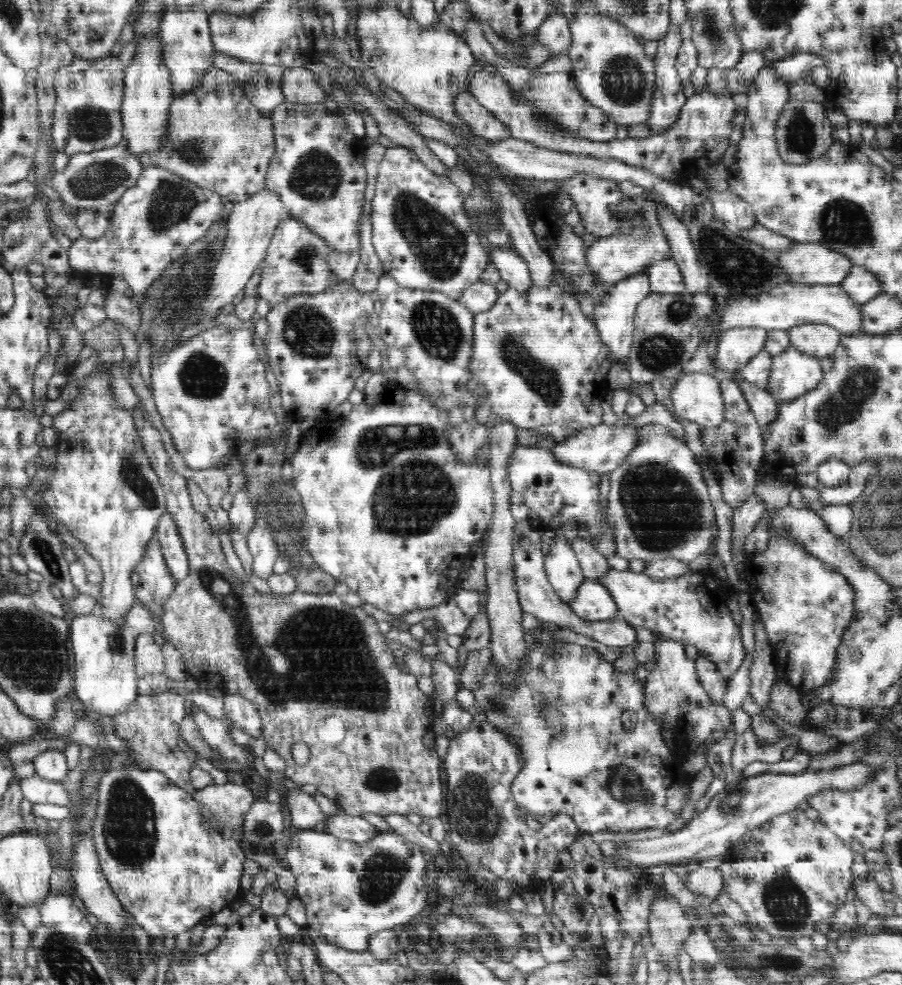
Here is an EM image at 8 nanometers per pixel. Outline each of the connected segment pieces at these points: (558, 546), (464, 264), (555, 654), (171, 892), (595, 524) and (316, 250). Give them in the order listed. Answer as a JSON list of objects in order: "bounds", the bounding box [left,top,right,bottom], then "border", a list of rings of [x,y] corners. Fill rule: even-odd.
[{"bounds":[545,536,585,605],"border":[[[552,536],[549,553],[545,556],[545,571],[554,592],[568,605],[582,586],[585,576],[571,541],[564,536]]]},{"bounds":[371,145,489,300],"border":[[[402,145],[386,148],[378,164],[371,204],[372,244],[384,267],[384,275],[396,280],[400,287],[440,291],[453,300],[460,300],[464,289],[480,281],[489,256],[464,212],[462,193],[447,176],[439,177],[430,172],[415,152]]]},{"bounds":[472,643,694,836],"border":[[[534,643],[526,650],[526,668],[522,672],[506,670],[502,676],[497,676],[493,662],[490,662],[480,686],[472,692],[476,710],[484,713],[499,732],[510,735],[519,746],[525,764],[512,782],[511,794],[514,794],[513,800],[528,822],[546,814],[568,813],[574,817],[580,833],[591,836],[606,829],[638,832],[648,828],[666,828],[680,817],[690,798],[690,784],[694,777],[683,770],[684,758],[678,757],[667,746],[661,735],[662,724],[648,715],[643,685],[633,671],[617,671],[598,652],[585,646],[565,643],[548,650]],[[626,709],[638,715],[632,730],[624,730],[622,726],[622,715]],[[618,764],[626,764],[642,776],[644,788],[652,798],[650,802],[626,804],[608,792],[608,782],[612,780],[610,772]]]},{"bounds":[92,766,247,938],"border":[[[132,766],[132,768],[124,768],[124,770],[108,769],[105,773],[98,789],[98,806],[96,807],[96,816],[92,828],[94,845],[97,848],[102,873],[108,879],[114,895],[118,897],[124,910],[132,913],[136,922],[146,930],[150,938],[162,938],[166,935],[176,936],[181,932],[190,930],[196,925],[203,924],[207,918],[212,917],[213,914],[220,912],[223,908],[229,907],[241,896],[240,880],[244,873],[244,863],[247,860],[245,844],[239,837],[216,831],[212,821],[206,819],[206,815],[202,813],[201,803],[197,802],[192,794],[182,788],[178,788],[176,784],[172,784],[169,777],[158,770],[143,770],[142,768],[137,768],[137,766]]]},{"bounds":[508,446,616,557],"border":[[[516,446],[508,460],[508,479],[542,527],[556,530],[577,521],[590,531],[593,547],[605,557],[616,553],[614,527],[600,503],[600,473],[562,463],[550,449]]]},{"bounds":[256,217,334,307],"border":[[[289,217],[280,221],[265,260],[260,264],[261,280],[256,290],[258,297],[274,307],[286,303],[286,300],[297,295],[315,296],[324,292],[330,286],[329,280],[332,272],[328,265],[328,254],[334,251],[297,218]]]}]

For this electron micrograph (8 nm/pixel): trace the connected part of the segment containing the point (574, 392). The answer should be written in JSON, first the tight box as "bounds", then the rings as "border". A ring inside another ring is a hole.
{"bounds":[470,282,612,443],"border":[[[555,282],[552,287],[534,285],[526,292],[509,287],[499,294],[496,304],[474,318],[474,342],[470,358],[471,381],[491,406],[487,424],[502,421],[534,430],[537,434],[552,434],[556,443],[564,442],[580,431],[602,423],[599,386],[607,384],[612,355],[599,337],[596,325],[580,309],[574,295]]]}

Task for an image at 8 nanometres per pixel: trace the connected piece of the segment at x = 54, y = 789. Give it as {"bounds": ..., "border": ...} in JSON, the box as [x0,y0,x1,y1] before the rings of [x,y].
{"bounds":[20,777,71,807],"border":[[[38,777],[24,778],[20,782],[23,798],[34,804],[54,804],[68,807],[71,797],[62,781],[52,781]]]}

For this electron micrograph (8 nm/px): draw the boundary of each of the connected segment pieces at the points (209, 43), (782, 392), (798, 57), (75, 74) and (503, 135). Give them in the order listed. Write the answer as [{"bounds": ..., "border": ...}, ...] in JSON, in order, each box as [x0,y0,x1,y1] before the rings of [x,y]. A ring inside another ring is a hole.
[{"bounds":[158,7,217,96],"border":[[[201,7],[166,10],[159,24],[158,39],[162,45],[163,64],[171,74],[174,96],[182,96],[182,92],[192,92],[200,86],[202,76],[212,68],[212,58],[217,52],[214,49],[210,27],[208,26],[209,13]]]},{"bounds":[767,345,823,403],"border":[[[790,345],[772,357],[767,391],[781,403],[790,402],[814,390],[823,376],[820,359]]]},{"bounds":[768,52,824,84],"border":[[[799,52],[775,60],[768,65],[779,74],[783,81],[791,84],[802,79],[814,66],[822,66],[822,64],[824,65],[824,57],[814,53]]]},{"bounds":[51,56,127,156],"border":[[[118,56],[100,58],[100,60],[86,60],[75,58],[70,64],[60,67],[56,73],[55,91],[56,104],[51,139],[58,152],[65,152],[67,156],[78,153],[94,152],[103,148],[118,146],[123,140],[123,118],[121,106],[124,96],[124,72],[127,66]]]},{"bounds":[454,90,512,144],"border":[[[468,90],[462,91],[456,96],[454,109],[456,109],[456,113],[470,125],[471,132],[474,135],[485,138],[487,142],[498,144],[498,142],[502,142],[502,140],[512,138],[510,127],[496,119]]]}]

